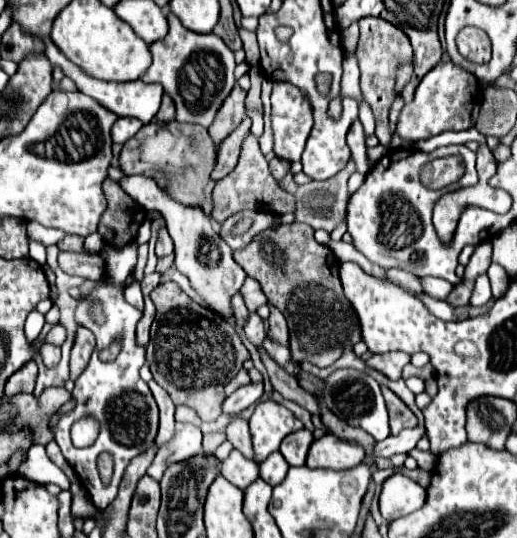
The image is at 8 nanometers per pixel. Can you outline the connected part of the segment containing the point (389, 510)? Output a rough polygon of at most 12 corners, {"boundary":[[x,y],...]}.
{"boundary":[[405,475],[385,479],[383,519],[395,521],[425,503],[425,489]]}

